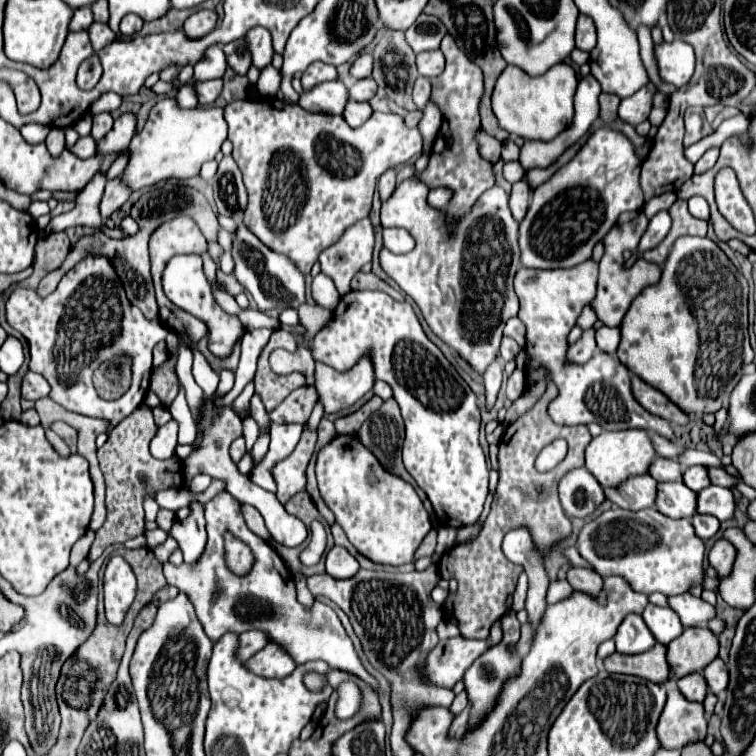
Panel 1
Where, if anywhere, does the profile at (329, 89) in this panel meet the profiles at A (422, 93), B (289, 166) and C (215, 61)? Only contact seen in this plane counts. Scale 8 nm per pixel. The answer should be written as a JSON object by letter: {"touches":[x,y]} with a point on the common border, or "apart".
{"A":"apart","B":{"touches":[317,112]},"C":"apart"}

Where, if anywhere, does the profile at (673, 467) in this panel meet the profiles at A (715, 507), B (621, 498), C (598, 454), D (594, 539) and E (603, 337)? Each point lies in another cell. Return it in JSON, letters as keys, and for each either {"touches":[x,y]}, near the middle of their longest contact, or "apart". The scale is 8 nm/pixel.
{"A":"apart","B":{"touches":[652,477]},"C":{"touches":[650,464]},"D":"apart","E":"apart"}

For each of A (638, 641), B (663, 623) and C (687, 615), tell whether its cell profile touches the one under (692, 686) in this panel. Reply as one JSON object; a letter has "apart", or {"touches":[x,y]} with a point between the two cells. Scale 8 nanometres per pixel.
{"A":"apart","B":"apart","C":"apart"}

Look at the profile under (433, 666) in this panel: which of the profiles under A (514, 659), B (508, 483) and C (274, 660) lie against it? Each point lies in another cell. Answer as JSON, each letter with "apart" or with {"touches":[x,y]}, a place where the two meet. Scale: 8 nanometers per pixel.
{"A":{"touches":[474,661]},"B":{"touches":[473,638]},"C":"apart"}

